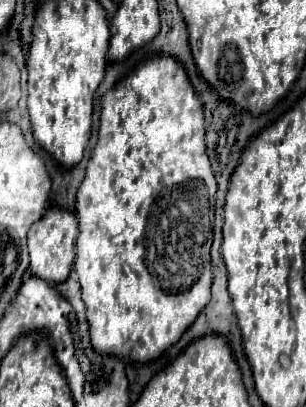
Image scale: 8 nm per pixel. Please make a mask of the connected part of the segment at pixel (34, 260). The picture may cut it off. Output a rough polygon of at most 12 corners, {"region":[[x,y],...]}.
{"region":[[50,207],[28,231],[30,271],[66,281],[78,219]]}

